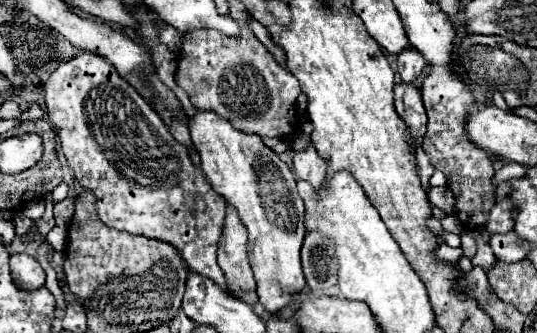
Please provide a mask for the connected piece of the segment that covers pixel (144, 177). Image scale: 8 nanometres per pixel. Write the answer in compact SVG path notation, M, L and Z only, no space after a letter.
M79 51L75 59L51 73L43 89L49 121L59 135L67 163L79 185L95 195L99 219L109 227L171 243L189 269L225 287L223 273L217 265L217 241L225 223L227 203L211 189L201 167L191 163L189 151L175 141L159 113L125 79L117 77L113 65L95 53Z

